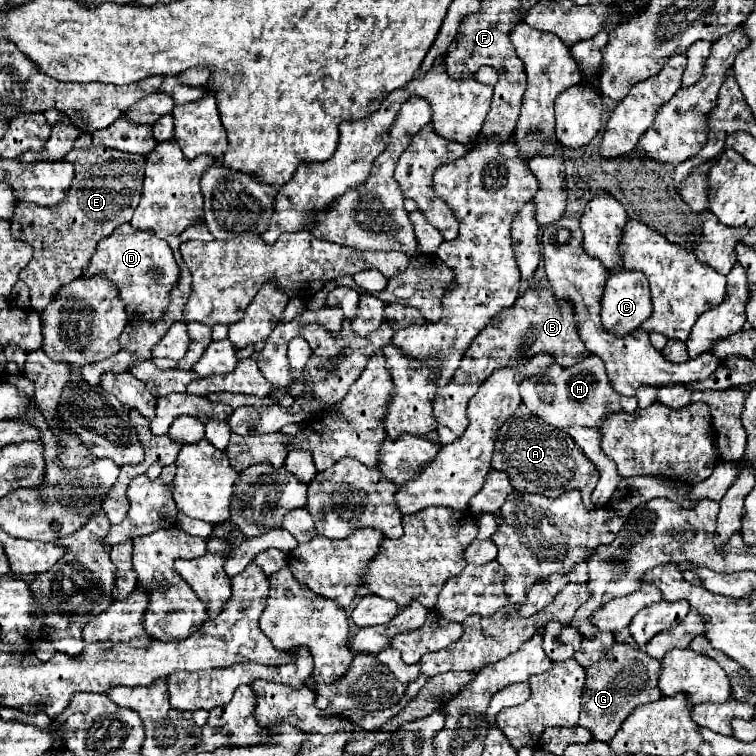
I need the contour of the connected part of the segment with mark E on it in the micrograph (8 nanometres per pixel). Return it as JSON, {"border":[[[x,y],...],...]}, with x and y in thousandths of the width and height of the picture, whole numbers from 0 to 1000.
{"border":[[[122,192],[116,197],[98,197],[85,210],[98,218],[90,261],[71,274],[21,269],[19,287],[13,290],[16,313],[42,327],[42,343],[26,361],[26,369],[40,380],[40,409],[50,414],[56,414],[79,380],[108,364],[132,316],[143,313],[153,300],[172,295],[185,263],[190,208]]]}

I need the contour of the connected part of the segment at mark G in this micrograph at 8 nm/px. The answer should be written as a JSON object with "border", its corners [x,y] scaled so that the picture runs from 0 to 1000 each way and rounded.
{"border":[[[812,851],[804,858],[804,869],[796,869],[791,877],[780,880],[775,888],[775,903],[770,911],[770,940],[765,951],[765,962],[772,962],[783,970],[783,980],[804,983],[807,975],[817,967],[823,954],[849,930],[862,930],[876,922],[870,911],[873,896],[873,874],[857,869],[849,858]]]}

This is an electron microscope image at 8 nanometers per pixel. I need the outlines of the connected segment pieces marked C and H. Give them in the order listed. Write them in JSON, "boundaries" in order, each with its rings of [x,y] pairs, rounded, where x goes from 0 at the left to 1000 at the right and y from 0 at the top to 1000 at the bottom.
{"boundaries":[[[[820,356],[804,366],[799,393],[796,393],[796,430],[812,446],[828,446],[836,435],[844,435],[862,414],[857,369],[849,361]]],[[[778,470],[772,478],[765,478],[757,485],[741,485],[733,480],[717,493],[693,501],[688,509],[688,525],[706,549],[738,567],[749,567],[754,562],[788,565],[794,557],[799,557],[799,546],[810,546],[812,541],[825,541],[833,546],[844,541],[841,525],[825,525],[810,515],[799,480],[788,470]]]]}

